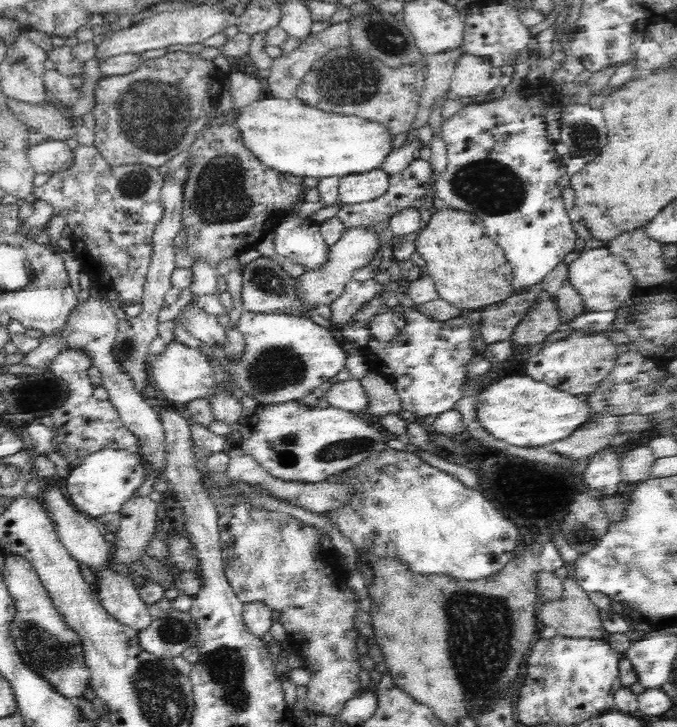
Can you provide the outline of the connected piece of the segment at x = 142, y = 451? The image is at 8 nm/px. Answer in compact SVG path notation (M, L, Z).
M90 297L84 302L78 302L65 323L53 333L43 335L38 348L26 353L21 363L34 368L46 367L59 356L60 352L68 352L68 350L83 352L92 361L92 366L98 368L102 375L101 386L104 386L108 392L111 407L117 411L124 426L139 440L138 453L146 464L147 474L136 493L148 495L154 490L154 482L164 474L168 466L165 430L155 404L144 398L136 389L136 381L128 375L122 360L118 360L114 354L114 342L118 334L118 322L120 322L116 317L116 309L113 301L104 302L102 298Z

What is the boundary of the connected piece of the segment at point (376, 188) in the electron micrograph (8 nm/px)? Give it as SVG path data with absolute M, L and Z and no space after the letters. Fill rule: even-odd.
M375 170L339 180L338 202L340 204L362 204L382 196L389 187L390 175L384 170Z

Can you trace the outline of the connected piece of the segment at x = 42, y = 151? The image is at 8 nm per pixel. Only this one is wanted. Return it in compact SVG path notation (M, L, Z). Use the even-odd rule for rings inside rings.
M48 139L29 146L27 159L36 174L54 174L73 163L73 154L66 140Z

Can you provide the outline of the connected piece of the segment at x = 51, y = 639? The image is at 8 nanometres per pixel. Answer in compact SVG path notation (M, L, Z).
M6 555L1 573L4 582L8 584L15 606L15 618L9 624L9 636L23 663L62 696L74 701L79 700L84 696L84 690L89 687L90 671L84 660L82 644L68 642L82 642L80 635L64 622L64 615L58 612L49 592L41 583L39 574L23 556Z

